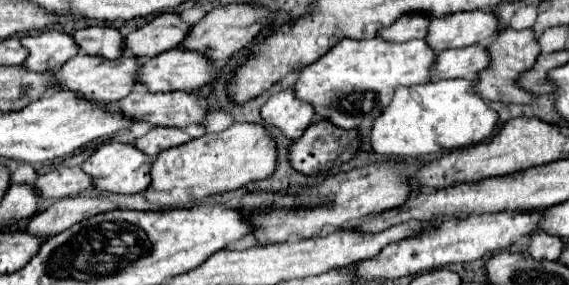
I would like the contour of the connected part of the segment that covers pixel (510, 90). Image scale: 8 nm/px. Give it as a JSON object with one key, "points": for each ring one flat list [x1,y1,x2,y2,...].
{"points":[[505,28,499,34,499,38,493,44,489,44,487,48,491,54,491,66,479,74,479,94,483,94,483,100,487,100,487,102,501,100,501,102,513,102,513,104,531,104,533,100,537,100,537,94,527,92,519,86,519,76,525,70,531,70,537,56,541,54,541,46,537,42,533,30]]}

